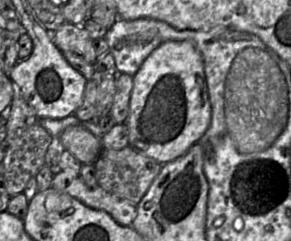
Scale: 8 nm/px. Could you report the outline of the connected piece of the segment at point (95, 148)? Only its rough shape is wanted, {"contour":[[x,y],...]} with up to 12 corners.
{"contour":[[83,126],[59,136],[64,150],[81,164],[94,164],[103,147]]}

